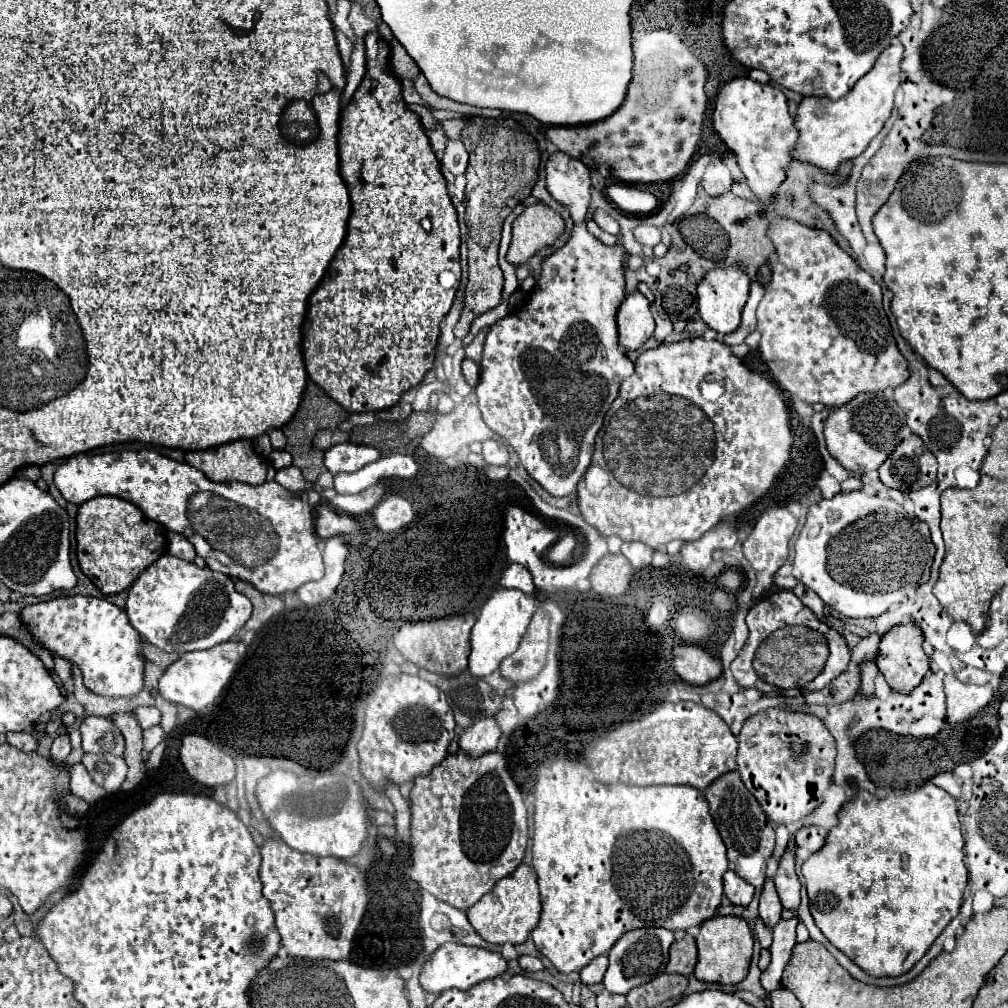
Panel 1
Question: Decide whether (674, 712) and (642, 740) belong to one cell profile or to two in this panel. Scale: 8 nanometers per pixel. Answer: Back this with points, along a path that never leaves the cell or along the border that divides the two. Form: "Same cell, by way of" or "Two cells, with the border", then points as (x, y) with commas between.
Same cell, by way of (651, 719)

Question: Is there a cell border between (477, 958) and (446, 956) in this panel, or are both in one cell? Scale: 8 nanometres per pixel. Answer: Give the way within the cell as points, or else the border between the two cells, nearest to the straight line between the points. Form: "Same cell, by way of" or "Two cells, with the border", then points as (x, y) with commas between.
Same cell, by way of (455, 975)

